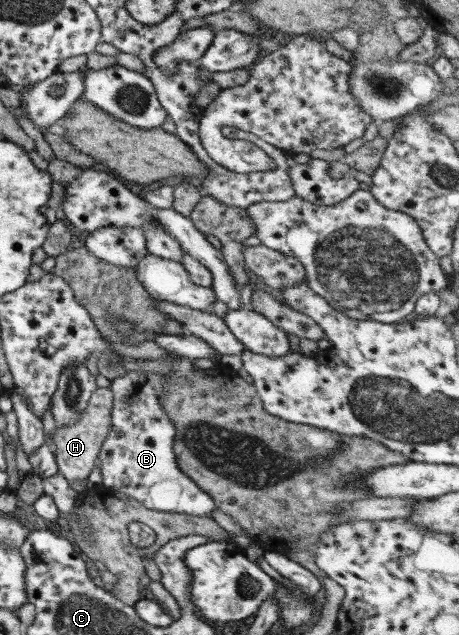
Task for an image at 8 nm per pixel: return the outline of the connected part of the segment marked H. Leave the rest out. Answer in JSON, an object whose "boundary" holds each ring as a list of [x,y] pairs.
{"boundary":[[[98,388],[91,395],[87,408],[82,412],[81,418],[67,427],[57,427],[54,434],[54,450],[59,473],[69,481],[84,481],[95,466],[97,457],[111,430],[111,411],[113,408],[113,391],[110,388]]]}

